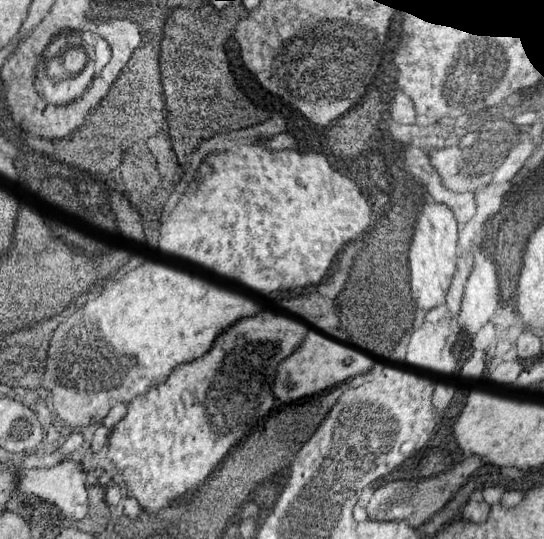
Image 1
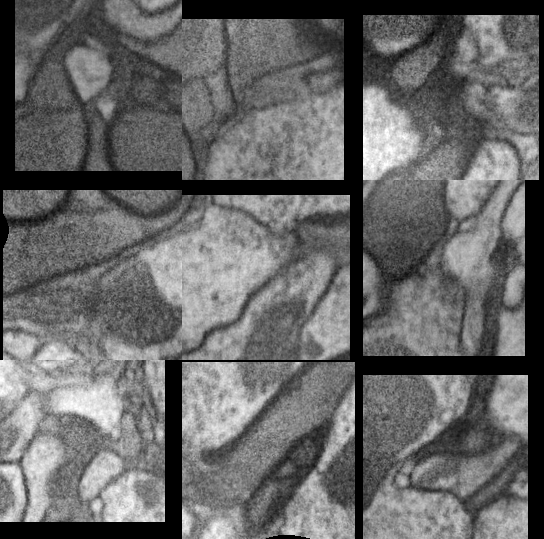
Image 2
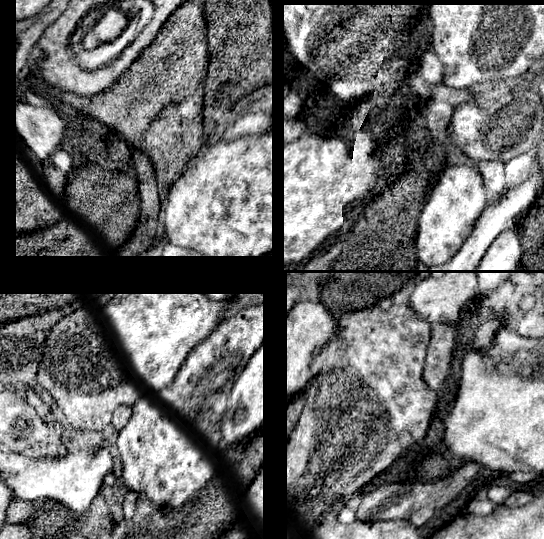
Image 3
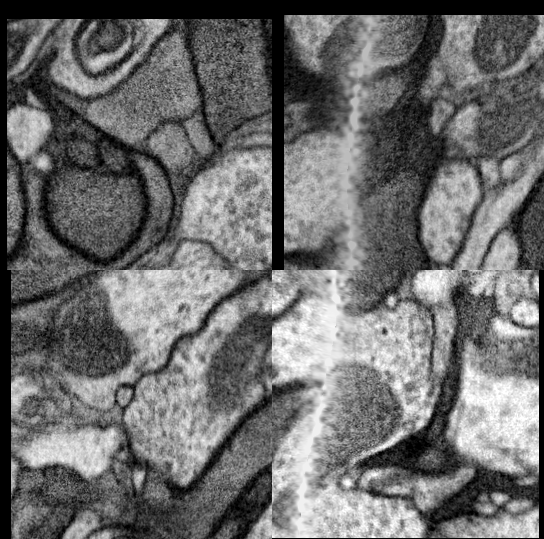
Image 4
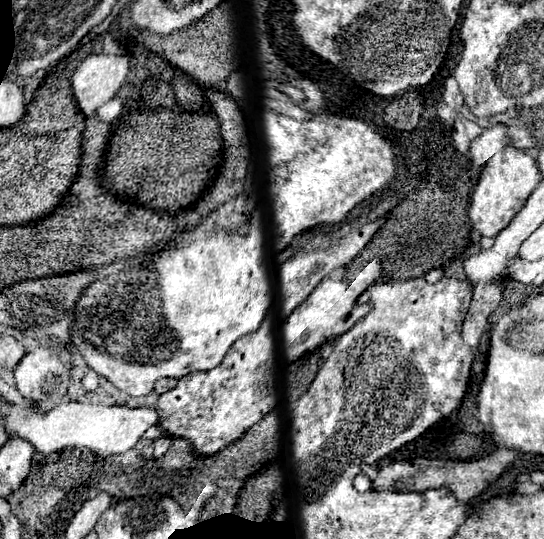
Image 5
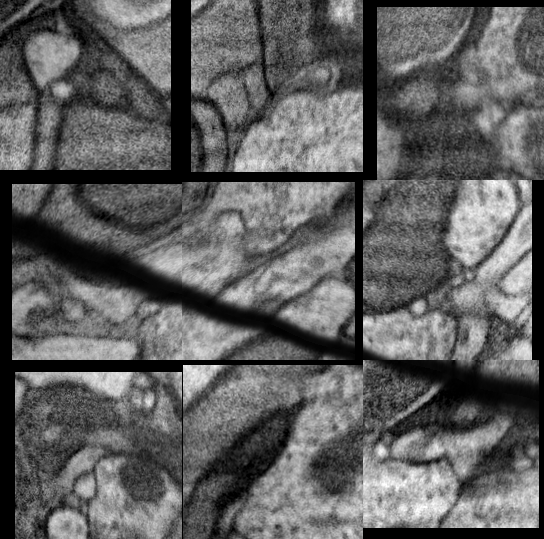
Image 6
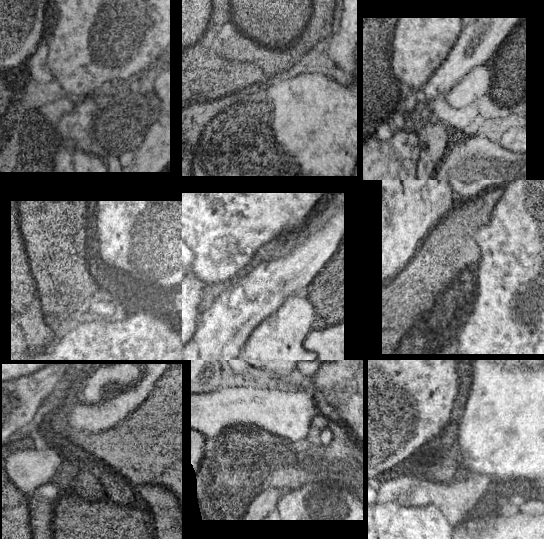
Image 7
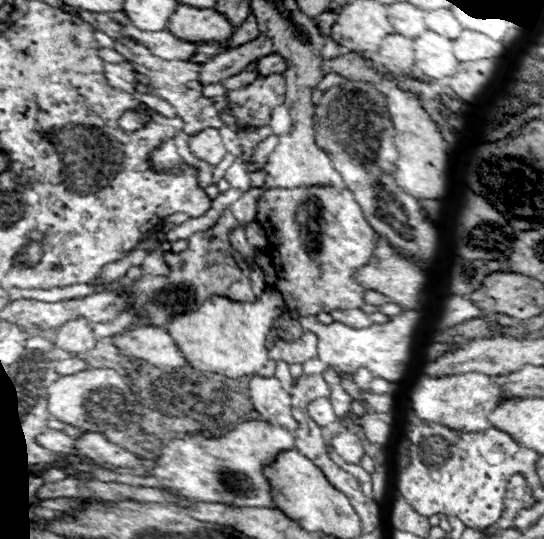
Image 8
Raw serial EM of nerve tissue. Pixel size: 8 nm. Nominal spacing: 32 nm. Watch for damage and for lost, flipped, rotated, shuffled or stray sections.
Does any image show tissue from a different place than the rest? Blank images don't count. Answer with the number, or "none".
8

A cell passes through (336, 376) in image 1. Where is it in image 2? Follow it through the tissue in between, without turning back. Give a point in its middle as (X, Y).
(337, 328)

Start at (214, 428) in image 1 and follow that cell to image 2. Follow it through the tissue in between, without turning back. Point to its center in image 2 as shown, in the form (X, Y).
(210, 389)

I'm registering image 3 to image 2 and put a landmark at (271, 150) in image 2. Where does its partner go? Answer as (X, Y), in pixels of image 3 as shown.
(228, 193)

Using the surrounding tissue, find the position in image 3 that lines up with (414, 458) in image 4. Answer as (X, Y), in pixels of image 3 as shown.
(412, 472)

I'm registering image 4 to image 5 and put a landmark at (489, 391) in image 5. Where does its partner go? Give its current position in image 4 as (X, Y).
(456, 414)

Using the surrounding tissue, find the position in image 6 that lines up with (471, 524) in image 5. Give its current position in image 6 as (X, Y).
(462, 503)

